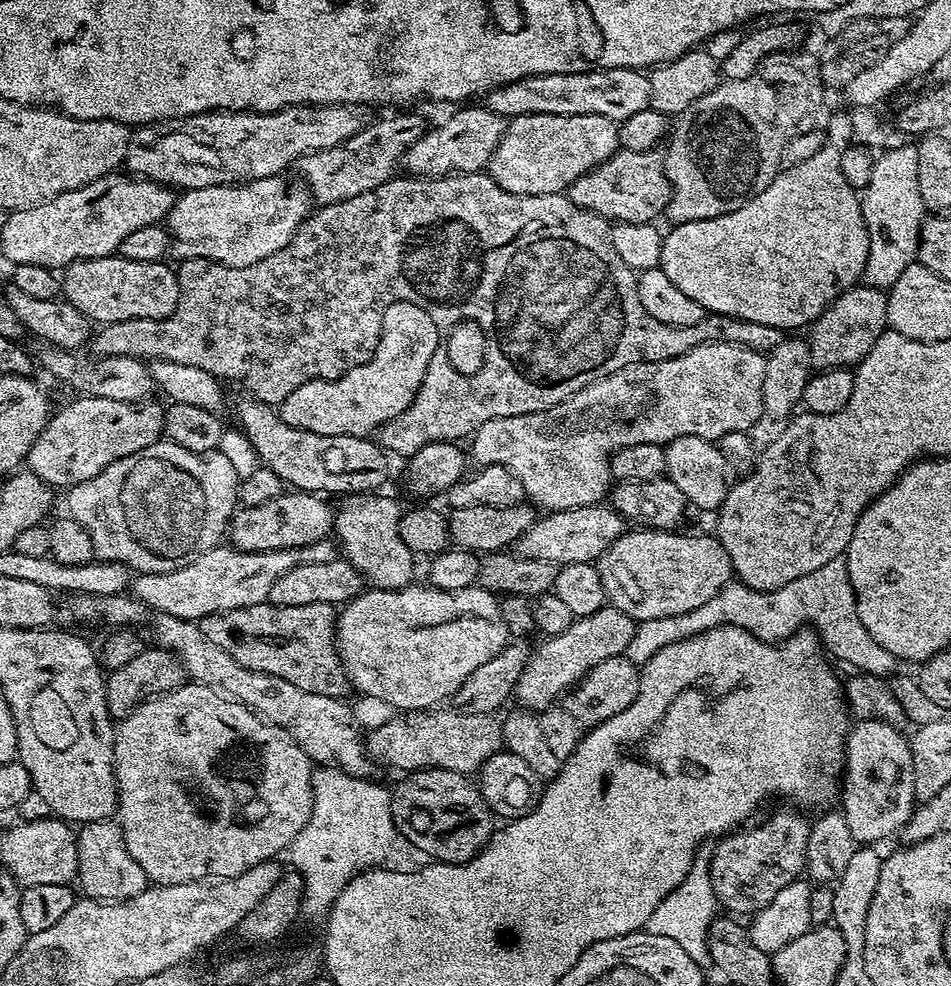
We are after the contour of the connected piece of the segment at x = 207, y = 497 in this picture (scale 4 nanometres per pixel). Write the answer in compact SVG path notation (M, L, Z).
M161 438L146 446L146 450L110 462L102 474L94 474L94 478L86 478L86 482L67 489L66 496L67 515L90 534L95 559L125 564L136 574L158 574L194 562L194 558L225 539L232 514L238 507L238 477L226 454L218 450L203 454L191 452L170 439Z

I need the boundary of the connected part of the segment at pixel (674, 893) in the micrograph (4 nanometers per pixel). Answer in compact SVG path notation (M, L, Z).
M702 846L697 849L691 868L686 878L674 890L668 892L666 898L658 904L647 918L644 930L650 934L659 934L678 942L700 967L709 965L708 930L717 917L719 901L713 892L712 880L709 878L709 866L712 863L712 848Z

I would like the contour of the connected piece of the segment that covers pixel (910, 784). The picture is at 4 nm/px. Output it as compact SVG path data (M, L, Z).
M857 719L849 727L844 742L842 788L842 811L846 826L850 826L850 834L854 834L857 845L876 846L879 845L879 840L884 840L887 836L895 837L918 803L914 794L914 762L909 737L894 730L894 727L886 722Z

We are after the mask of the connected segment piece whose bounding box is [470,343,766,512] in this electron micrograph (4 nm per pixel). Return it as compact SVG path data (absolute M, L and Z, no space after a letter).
M706 343L669 360L628 364L622 370L578 390L578 394L550 410L486 422L470 437L472 456L477 465L497 464L518 474L525 497L537 509L561 512L600 504L614 484L608 461L618 449L639 444L667 446L679 436L701 436L704 440L716 442L731 437L731 432L746 431L756 419L761 419L765 357L765 353L746 346Z

